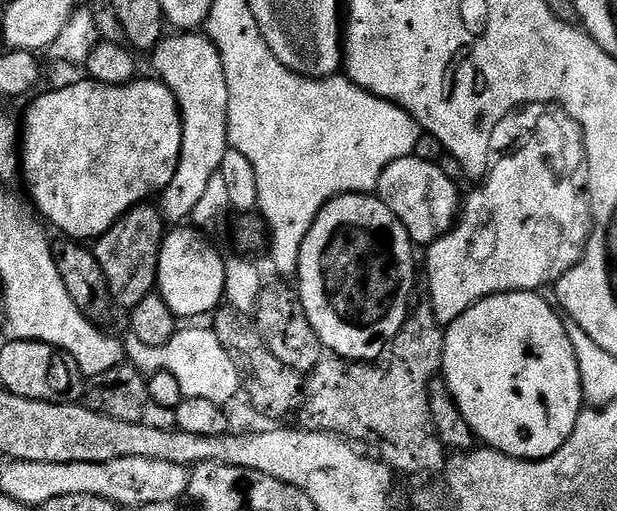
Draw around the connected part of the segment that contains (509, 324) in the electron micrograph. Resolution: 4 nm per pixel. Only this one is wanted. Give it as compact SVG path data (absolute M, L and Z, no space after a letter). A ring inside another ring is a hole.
M538 291L502 292L496 296L490 296L477 302L469 310L465 310L461 318L446 325L441 376L446 380L461 414L465 414L465 422L469 422L469 426L475 432L476 441L482 442L486 447L495 448L498 452L505 453L506 456L512 456L514 460L543 460L546 456L551 456L557 450L561 450L569 434L573 434L573 426L577 426L579 413L585 408L583 379L577 366L577 354L573 354L573 342L569 342L569 334L565 334L563 316L557 311L556 305L549 303Z

